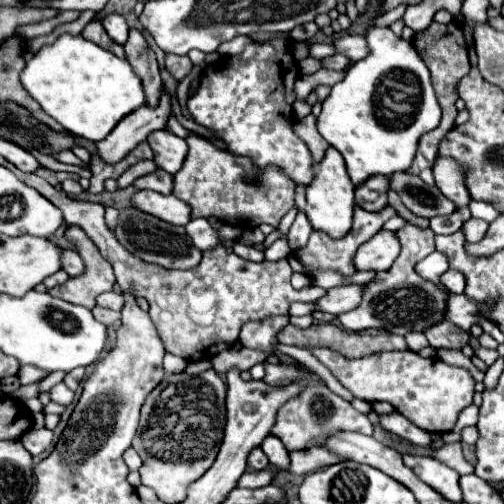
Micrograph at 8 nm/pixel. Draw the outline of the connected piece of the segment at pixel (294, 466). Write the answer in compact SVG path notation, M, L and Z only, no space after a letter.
M312 447L304 451L290 451L290 467L288 471L294 475L306 475L312 471L318 471L324 465L334 465L344 461L342 457L336 457L334 453L328 453L328 449L322 447Z

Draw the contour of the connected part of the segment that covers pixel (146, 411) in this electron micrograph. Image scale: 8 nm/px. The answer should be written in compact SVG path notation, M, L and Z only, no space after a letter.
M214 371L198 375L166 375L142 405L140 425L132 447L142 457L142 483L152 487L160 501L180 503L186 499L188 485L206 473L218 455L226 423L226 383Z

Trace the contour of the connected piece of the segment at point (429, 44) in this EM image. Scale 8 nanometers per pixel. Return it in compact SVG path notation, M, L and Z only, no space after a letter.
M434 21L428 29L424 29L424 31L420 31L420 33L414 35L412 45L420 53L420 57L424 59L424 63L428 65L428 69L432 73L432 85L434 85L434 91L436 91L436 99L438 99L438 105L442 107L442 121L440 121L440 125L436 129L424 133L420 137L420 143L418 143L418 147L424 153L424 157L430 163L434 163L434 159L438 155L438 143L454 127L454 121L456 121L456 115L458 115L458 109L454 105L456 99L458 99L458 83L460 83L460 79L464 75L470 73L468 45L466 45L466 39L464 39L464 33L462 33L458 21L450 21L446 25Z

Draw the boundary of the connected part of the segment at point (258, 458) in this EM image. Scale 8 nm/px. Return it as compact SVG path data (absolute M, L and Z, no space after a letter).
M260 447L252 449L252 453L248 455L248 469L252 471L262 471L268 465L268 457L264 455L264 451Z

